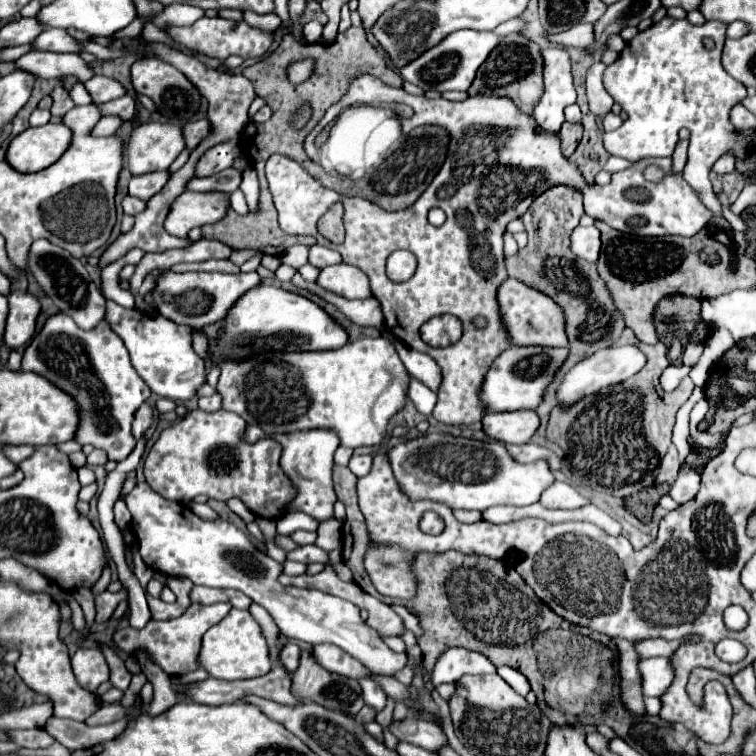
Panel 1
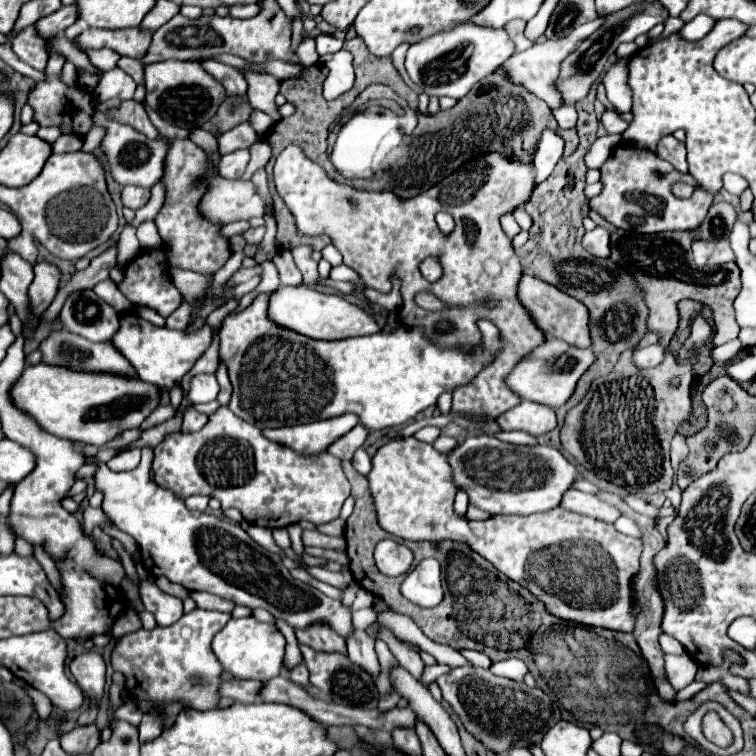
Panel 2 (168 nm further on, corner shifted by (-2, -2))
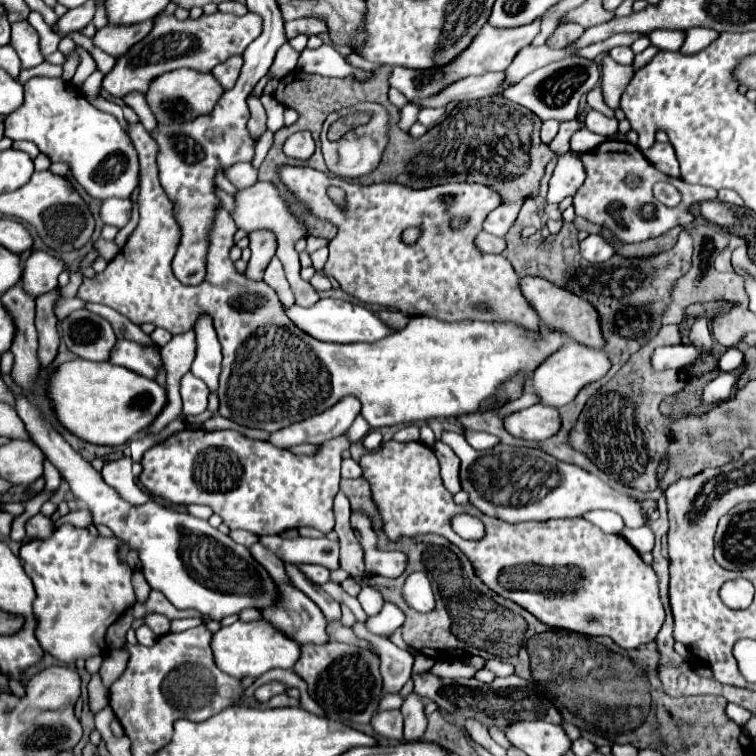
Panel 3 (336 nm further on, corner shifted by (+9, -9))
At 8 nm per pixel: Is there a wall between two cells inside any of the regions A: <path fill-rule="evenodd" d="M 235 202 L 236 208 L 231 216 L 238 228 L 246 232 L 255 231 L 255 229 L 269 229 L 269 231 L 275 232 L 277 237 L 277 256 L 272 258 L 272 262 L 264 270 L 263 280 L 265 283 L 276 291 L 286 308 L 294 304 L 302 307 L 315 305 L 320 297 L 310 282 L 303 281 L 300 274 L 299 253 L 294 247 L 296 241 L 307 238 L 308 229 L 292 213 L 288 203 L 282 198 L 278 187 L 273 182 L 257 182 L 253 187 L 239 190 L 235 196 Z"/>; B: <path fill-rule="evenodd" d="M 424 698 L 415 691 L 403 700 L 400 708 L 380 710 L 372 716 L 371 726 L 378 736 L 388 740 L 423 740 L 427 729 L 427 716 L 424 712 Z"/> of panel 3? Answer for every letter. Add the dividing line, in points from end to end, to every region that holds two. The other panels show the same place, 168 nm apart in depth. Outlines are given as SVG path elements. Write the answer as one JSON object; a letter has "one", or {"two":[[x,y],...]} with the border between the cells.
{"A":{"two":[[277,256],[283,266],[284,276],[294,295],[295,303]]},"B":{"two":[[399,708],[402,716],[403,740]]}}

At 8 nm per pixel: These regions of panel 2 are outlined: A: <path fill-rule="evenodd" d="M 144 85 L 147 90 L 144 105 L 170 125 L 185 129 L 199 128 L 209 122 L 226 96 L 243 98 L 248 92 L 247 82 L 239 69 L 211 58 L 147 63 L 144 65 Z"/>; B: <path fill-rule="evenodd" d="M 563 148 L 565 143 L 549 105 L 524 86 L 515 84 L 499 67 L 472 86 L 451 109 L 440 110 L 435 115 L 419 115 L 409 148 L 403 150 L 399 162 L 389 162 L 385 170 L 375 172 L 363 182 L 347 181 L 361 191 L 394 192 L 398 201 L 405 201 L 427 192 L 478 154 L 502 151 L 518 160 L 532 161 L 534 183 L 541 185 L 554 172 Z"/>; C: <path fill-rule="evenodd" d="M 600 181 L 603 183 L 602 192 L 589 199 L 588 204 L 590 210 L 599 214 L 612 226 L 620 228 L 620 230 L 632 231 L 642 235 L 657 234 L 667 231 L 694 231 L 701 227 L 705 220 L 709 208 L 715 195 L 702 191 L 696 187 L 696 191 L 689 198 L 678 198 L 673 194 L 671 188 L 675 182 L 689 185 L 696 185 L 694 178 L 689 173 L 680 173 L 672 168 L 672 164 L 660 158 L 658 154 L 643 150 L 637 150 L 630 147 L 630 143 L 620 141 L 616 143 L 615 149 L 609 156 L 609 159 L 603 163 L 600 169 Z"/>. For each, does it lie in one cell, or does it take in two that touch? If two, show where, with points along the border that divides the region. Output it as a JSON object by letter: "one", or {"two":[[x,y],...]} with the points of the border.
{"A":{"two":[[200,61],[201,67],[222,86],[226,95]]},"B":{"two":[[557,129],[545,127],[539,133],[539,137],[535,142],[532,161]]},"C":"one"}

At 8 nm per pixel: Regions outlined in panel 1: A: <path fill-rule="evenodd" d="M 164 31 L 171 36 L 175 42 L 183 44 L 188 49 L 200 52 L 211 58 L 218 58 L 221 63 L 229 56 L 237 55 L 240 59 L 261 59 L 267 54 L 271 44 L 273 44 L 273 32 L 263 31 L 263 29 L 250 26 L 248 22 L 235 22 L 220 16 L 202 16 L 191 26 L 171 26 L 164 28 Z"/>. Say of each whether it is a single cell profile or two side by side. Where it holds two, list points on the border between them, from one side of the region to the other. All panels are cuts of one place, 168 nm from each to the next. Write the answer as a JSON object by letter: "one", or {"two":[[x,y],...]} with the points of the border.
{"A":"one"}

